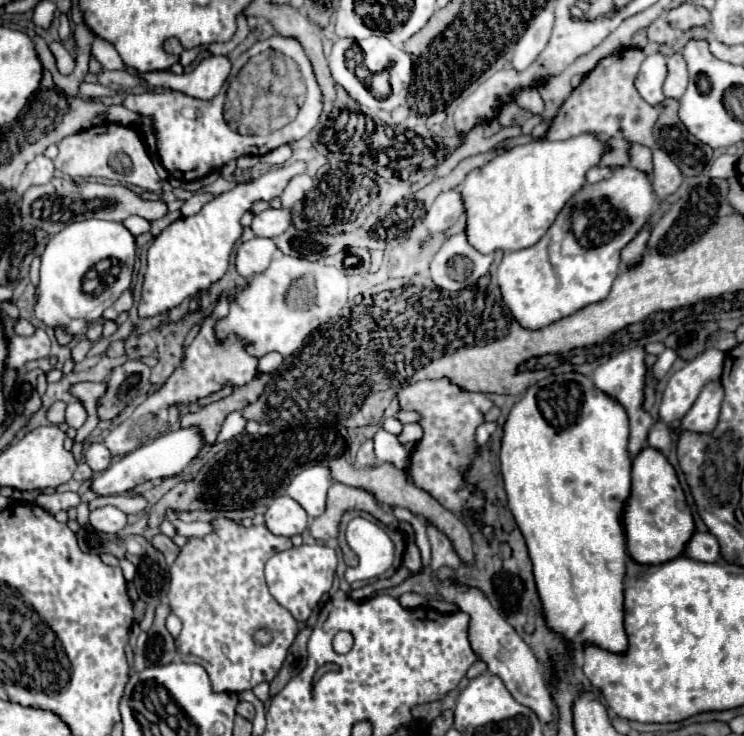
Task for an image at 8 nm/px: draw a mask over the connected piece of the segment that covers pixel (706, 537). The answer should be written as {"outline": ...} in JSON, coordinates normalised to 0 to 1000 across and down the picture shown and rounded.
{"outline":[[[933,723],[933,728],[922,736],[919,755],[941,764],[965,764],[970,761],[962,731],[954,723]]]}

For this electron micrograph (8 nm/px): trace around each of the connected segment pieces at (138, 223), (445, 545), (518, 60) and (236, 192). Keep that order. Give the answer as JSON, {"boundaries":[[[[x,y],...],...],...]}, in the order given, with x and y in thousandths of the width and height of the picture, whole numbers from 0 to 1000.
{"boundaries":[[[[175,293],[167,299],[167,307],[175,313],[177,321],[188,321],[194,315],[202,315],[202,302],[196,302],[194,296],[188,293]]],[[[575,715],[575,728],[578,728],[578,739],[581,739],[581,772],[591,772],[591,769],[605,769],[605,772],[618,772],[618,761],[605,739],[605,734],[589,723],[586,717]]],[[[726,14],[710,33],[704,49],[691,60],[688,92],[696,98],[707,95],[731,68],[739,46],[742,46],[742,19],[737,14]]],[[[336,247],[336,250],[317,250],[312,258],[290,266],[285,274],[280,274],[277,280],[272,280],[272,285],[261,293],[253,296],[239,296],[237,302],[231,302],[202,334],[199,340],[199,367],[194,375],[194,386],[191,386],[191,405],[185,413],[185,427],[191,432],[202,432],[218,424],[226,424],[228,418],[239,416],[245,408],[258,405],[261,399],[277,394],[282,386],[288,386],[290,380],[296,380],[309,359],[309,348],[315,340],[317,326],[325,321],[325,307],[323,307],[323,296],[325,291],[339,280],[339,274],[349,272],[355,264],[349,261],[349,250]]]]}

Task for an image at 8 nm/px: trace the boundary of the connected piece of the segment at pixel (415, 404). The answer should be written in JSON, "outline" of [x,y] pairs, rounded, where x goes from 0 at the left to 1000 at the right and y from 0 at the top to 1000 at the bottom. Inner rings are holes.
{"outline":[[[570,516],[551,522],[535,533],[535,543],[540,557],[559,557],[565,568],[565,579],[570,582],[570,595],[559,603],[551,617],[551,652],[583,674],[597,690],[605,696],[629,696],[645,693],[651,688],[651,677],[645,671],[634,671],[621,652],[621,639],[626,639],[642,611],[637,601],[640,582],[651,573],[651,563],[664,552],[651,535],[626,533],[602,516]]]}

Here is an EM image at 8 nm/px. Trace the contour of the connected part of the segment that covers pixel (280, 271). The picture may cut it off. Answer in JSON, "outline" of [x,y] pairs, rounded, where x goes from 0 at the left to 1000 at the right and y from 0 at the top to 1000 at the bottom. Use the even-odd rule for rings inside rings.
{"outline":[[[392,348],[368,351],[358,370],[339,375],[320,405],[309,408],[306,429],[290,435],[290,465],[298,467],[306,457],[315,457],[328,465],[328,476],[341,486],[352,486],[360,478],[392,484],[406,473],[422,446],[449,432],[462,418],[468,402],[462,380],[465,375],[457,367],[430,356]]]}

